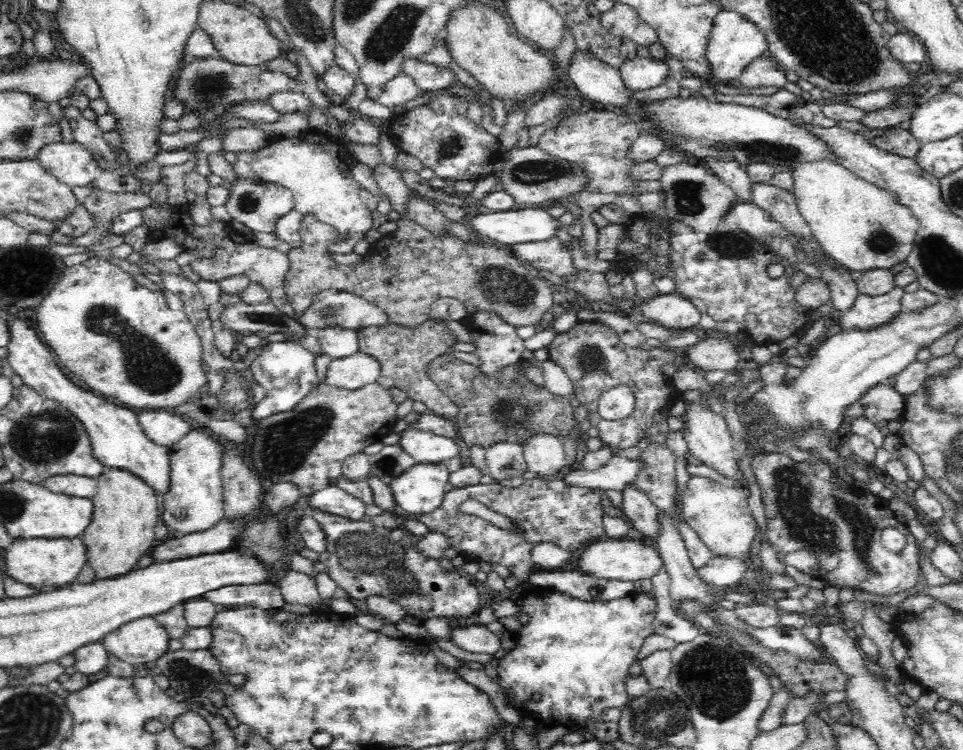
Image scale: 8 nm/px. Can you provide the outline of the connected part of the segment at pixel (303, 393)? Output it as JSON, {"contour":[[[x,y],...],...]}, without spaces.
{"contour":[[[292,341],[283,342],[265,342],[260,347],[260,356],[254,358],[252,362],[240,362],[239,368],[242,376],[248,382],[250,376],[265,388],[266,396],[264,400],[253,407],[253,420],[260,420],[273,414],[288,412],[293,407],[298,406],[319,384],[320,380],[316,375],[314,361],[316,356],[308,352],[298,344]]]}

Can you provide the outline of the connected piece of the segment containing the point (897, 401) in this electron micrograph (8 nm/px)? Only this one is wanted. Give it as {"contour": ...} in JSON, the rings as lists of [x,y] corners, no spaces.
{"contour":[[[876,386],[860,400],[863,416],[875,424],[880,420],[897,420],[905,411],[905,397],[900,396],[891,386]]]}

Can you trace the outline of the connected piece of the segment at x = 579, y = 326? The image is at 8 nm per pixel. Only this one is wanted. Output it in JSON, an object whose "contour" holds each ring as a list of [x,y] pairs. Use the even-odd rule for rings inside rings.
{"contour":[[[598,321],[576,322],[570,330],[558,333],[547,347],[550,361],[562,367],[570,377],[574,388],[574,398],[587,410],[587,420],[592,428],[599,431],[605,446],[616,451],[636,446],[638,440],[650,430],[656,412],[666,412],[674,402],[682,399],[680,390],[674,385],[672,377],[664,373],[664,364],[671,362],[676,368],[688,365],[684,353],[665,348],[626,348],[621,344],[619,334],[610,326]],[[625,384],[636,397],[634,414],[617,421],[607,421],[598,414],[600,395],[611,386]]]}

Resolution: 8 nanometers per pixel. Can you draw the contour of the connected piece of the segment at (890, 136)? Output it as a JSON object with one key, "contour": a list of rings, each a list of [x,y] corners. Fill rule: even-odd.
{"contour":[[[840,121],[837,123],[866,137],[874,146],[880,147],[880,150],[900,155],[902,158],[914,158],[922,148],[922,142],[912,134],[910,129],[898,126],[887,129],[870,128],[862,121]]]}

